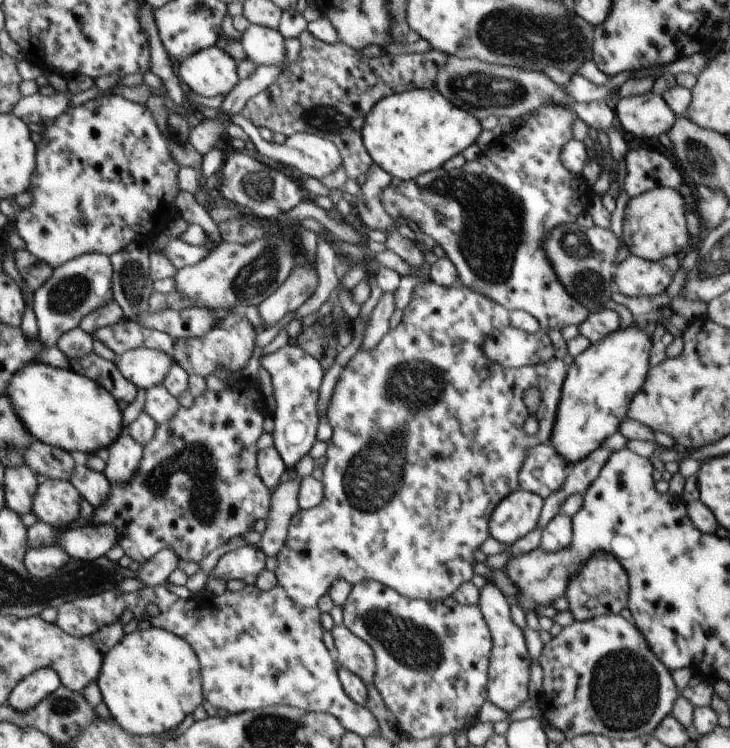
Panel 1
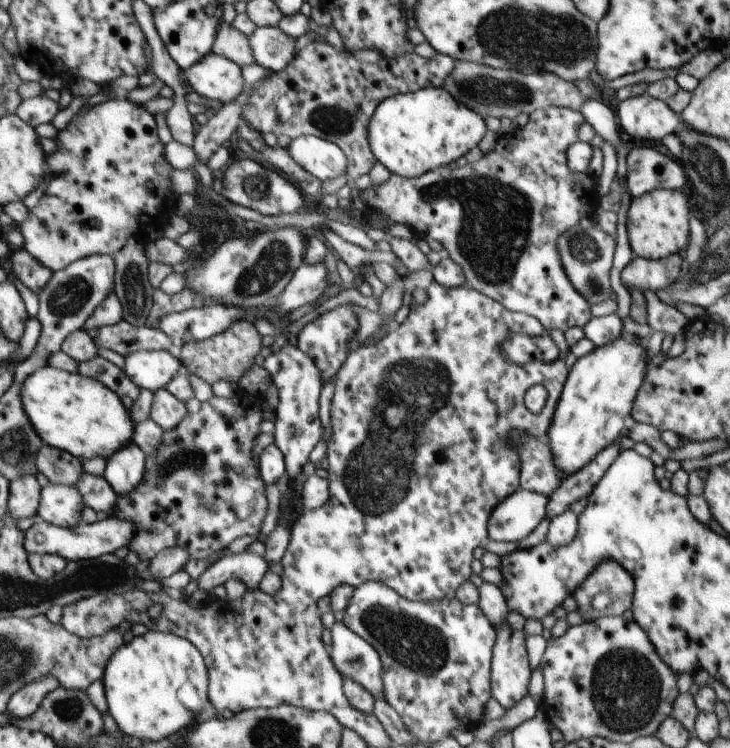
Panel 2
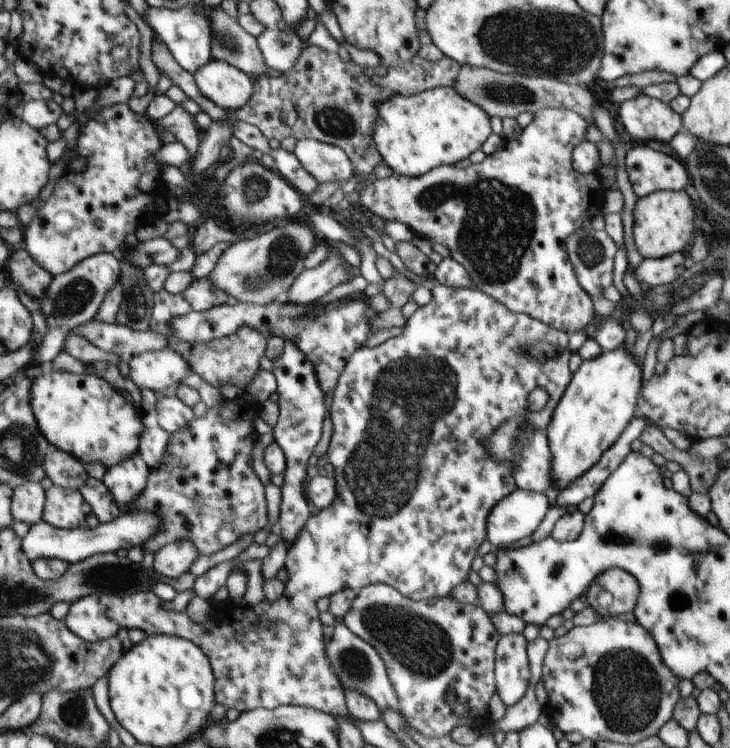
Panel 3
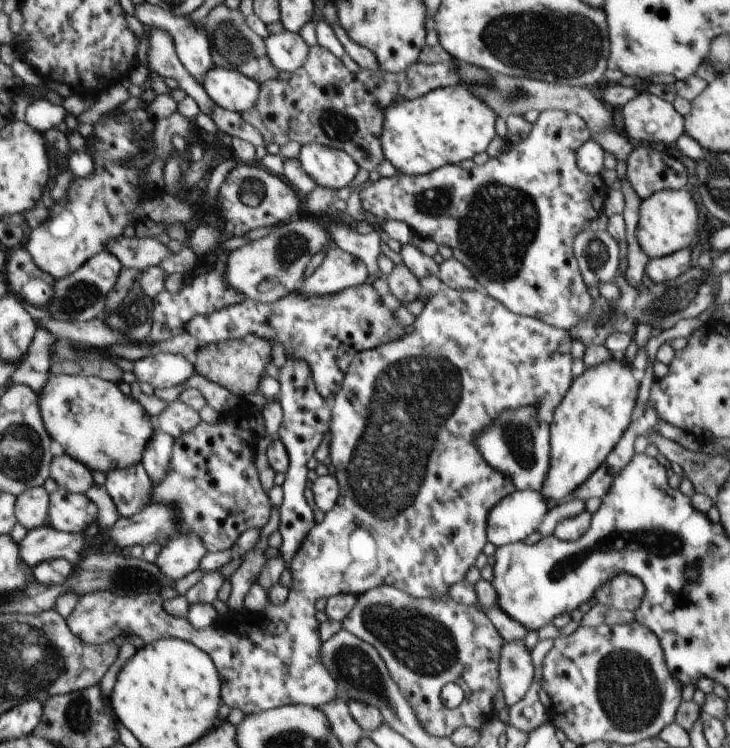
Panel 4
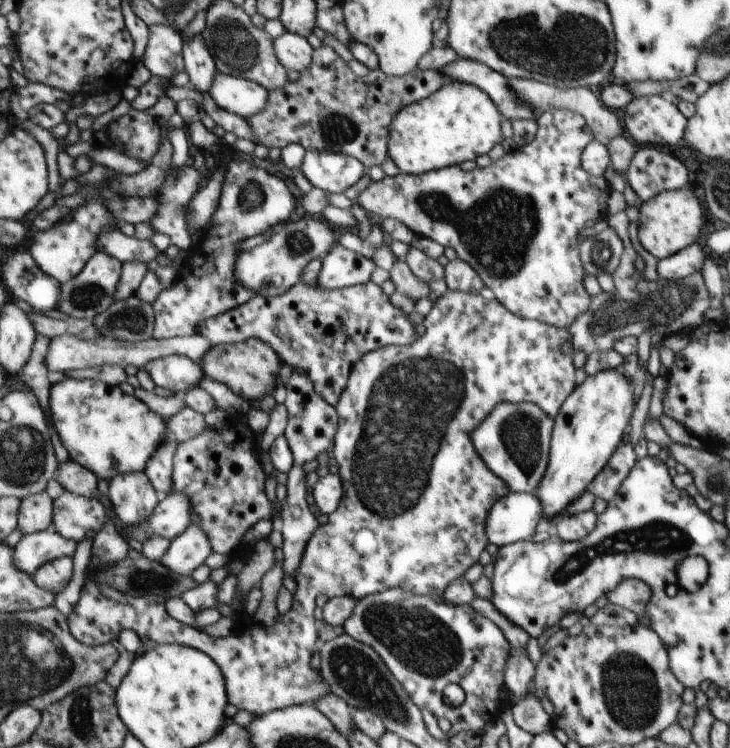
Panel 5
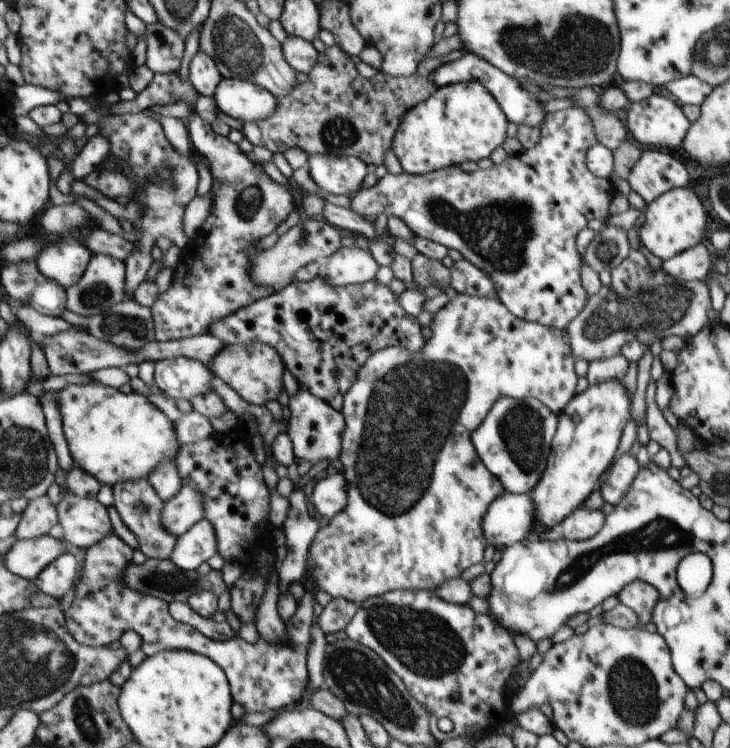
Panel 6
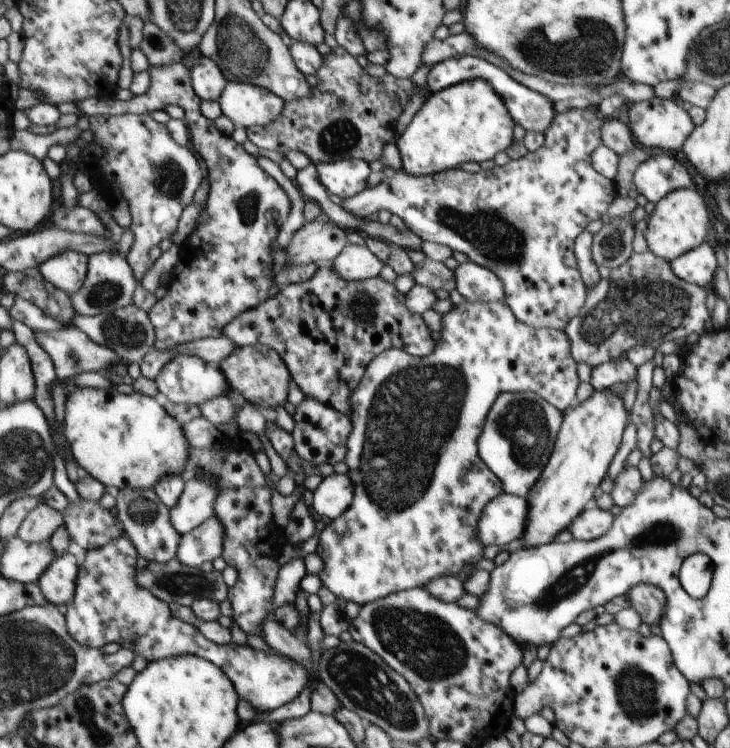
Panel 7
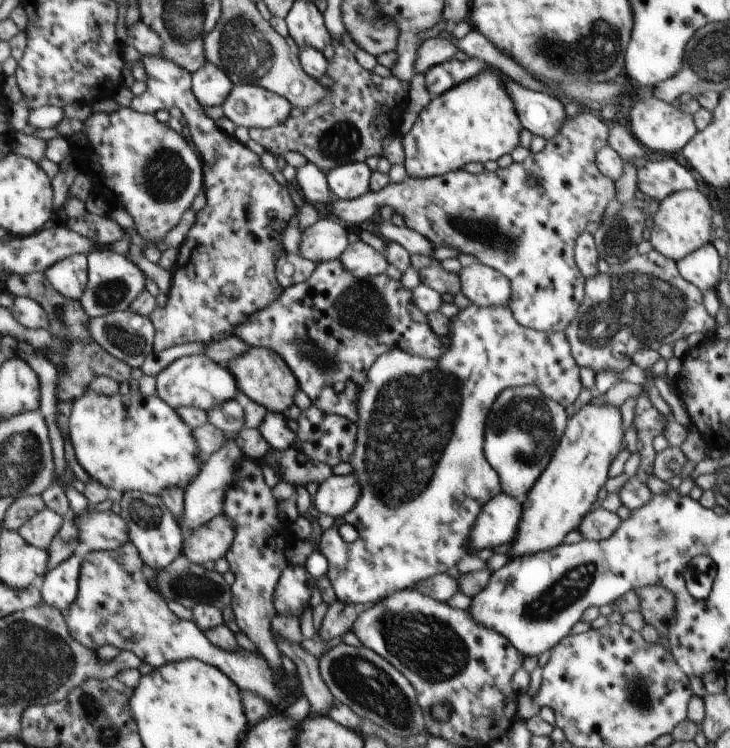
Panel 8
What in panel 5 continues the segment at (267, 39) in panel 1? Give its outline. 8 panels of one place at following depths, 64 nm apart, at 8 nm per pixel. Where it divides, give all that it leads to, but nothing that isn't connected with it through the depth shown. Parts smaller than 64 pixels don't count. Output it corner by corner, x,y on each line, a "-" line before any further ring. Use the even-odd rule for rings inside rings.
288,31
275,39
274,47
279,62
287,70
302,73
314,63
315,50
303,35

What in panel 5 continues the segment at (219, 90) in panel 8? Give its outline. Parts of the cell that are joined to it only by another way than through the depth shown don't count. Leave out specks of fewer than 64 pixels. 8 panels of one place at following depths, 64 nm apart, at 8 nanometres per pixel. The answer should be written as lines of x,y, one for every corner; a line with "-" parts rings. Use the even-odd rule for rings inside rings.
201,33
194,38
186,38
183,51
187,73
191,78
191,85
202,93
211,93
218,76
219,66
211,49
208,47
206,36

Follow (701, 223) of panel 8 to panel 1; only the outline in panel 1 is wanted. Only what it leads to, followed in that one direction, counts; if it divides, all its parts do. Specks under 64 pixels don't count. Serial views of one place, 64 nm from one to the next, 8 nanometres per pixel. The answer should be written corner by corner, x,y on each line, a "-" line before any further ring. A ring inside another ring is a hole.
659,187
632,197
624,214
624,244
632,255
648,261
660,261
690,248
690,236
684,220
684,200
678,190

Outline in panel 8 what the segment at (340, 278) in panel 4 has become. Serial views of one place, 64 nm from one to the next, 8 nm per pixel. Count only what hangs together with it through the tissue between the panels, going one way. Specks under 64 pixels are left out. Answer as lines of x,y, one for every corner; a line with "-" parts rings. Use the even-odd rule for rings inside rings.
362,240
352,243
338,259
352,276
359,278
384,274
389,265
385,254

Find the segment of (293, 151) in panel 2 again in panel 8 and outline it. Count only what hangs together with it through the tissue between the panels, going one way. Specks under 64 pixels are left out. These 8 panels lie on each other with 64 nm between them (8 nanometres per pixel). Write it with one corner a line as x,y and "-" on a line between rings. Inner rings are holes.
353,162
327,172
331,191
339,199
355,199
368,194
370,168
364,162

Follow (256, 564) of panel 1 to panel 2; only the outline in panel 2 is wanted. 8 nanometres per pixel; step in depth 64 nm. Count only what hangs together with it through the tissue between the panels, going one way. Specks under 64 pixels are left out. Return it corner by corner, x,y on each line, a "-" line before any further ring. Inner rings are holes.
247,552
226,555
216,561
200,576
200,588
212,594
216,586
226,585
230,580
244,580
251,590
260,589
266,574
270,571
270,562
265,556

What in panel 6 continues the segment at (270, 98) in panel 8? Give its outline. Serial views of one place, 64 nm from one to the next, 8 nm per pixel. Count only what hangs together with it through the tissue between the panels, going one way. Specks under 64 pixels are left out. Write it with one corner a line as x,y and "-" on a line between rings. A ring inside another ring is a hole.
224,78
214,98
224,113
244,123
271,118
280,104
269,89
242,78

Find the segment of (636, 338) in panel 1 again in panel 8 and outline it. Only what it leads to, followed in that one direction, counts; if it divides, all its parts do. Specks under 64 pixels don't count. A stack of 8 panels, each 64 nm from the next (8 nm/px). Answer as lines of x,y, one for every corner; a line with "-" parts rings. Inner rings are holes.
591,402
577,406
572,418
568,418
566,430
562,434
558,450
551,459
550,466
531,488
527,499
522,502
522,518
518,534
505,548
510,559
530,556
538,552
550,552
558,548
562,538
578,528
588,515
592,502
598,498
600,488
608,480
608,468
618,450
622,448
622,416
614,406
600,406

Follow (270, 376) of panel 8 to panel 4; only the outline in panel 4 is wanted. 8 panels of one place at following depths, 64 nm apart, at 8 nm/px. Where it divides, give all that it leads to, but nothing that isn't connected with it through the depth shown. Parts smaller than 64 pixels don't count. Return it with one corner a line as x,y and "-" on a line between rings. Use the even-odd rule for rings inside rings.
250,334
244,339
226,340
224,343
204,345
195,363
198,374
218,383
236,396
243,397
258,391
262,376
266,375
268,362
272,363
272,341

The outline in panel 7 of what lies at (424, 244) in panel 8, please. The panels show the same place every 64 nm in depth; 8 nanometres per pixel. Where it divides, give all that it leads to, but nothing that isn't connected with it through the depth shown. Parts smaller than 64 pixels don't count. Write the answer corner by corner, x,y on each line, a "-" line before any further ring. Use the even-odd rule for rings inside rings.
313,162
304,170
298,170
295,181
303,194
309,200
314,200
320,204
324,210
324,216
336,221
336,224
340,224
344,228
352,228
352,230
366,236
372,236
372,238
384,239
404,250
422,250
424,240
418,234
414,234
412,230
404,228
404,232
400,232
390,223
382,224
376,219
360,220
360,218
352,216
348,210
344,210
343,206
332,202
332,198
328,195
327,186
322,183
316,163

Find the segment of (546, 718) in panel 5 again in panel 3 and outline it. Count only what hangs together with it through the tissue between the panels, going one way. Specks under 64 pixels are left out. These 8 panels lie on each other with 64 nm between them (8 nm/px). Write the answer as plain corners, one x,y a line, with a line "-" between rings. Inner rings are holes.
538,635
535,640
527,642
527,654
531,670
531,678
526,694
516,704
507,707
502,719
490,720
489,726
494,730
504,732
520,732
540,720
542,713
546,711
538,704
536,696
536,686
542,681
542,665
548,647
549,641

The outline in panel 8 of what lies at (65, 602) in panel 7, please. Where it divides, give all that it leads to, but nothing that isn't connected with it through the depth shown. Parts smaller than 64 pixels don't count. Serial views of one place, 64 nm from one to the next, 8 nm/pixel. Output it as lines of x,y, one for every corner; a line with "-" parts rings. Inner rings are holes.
76,555
62,562
56,570
46,574
39,583
45,603
65,612
80,598
80,580
83,579
83,561

